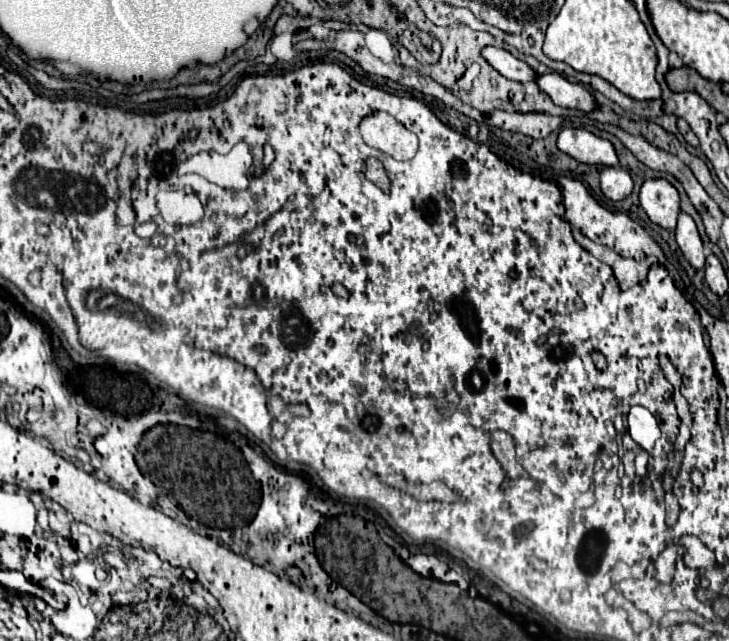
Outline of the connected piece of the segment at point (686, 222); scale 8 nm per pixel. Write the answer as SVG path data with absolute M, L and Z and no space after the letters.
M680 213L678 217L678 225L676 225L676 243L682 249L684 257L688 259L688 263L694 269L702 269L704 267L704 245L702 239L698 235L696 223L688 213Z

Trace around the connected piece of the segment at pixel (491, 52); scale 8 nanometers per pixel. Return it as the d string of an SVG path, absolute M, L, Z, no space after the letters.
M486 47L482 51L484 59L504 77L518 81L518 83L536 83L538 73L524 61L516 59L510 51L506 49L498 49L498 47Z

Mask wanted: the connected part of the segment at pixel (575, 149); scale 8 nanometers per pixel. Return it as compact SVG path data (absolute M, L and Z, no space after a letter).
M562 129L558 149L586 165L618 165L618 155L608 139L600 139L584 129Z

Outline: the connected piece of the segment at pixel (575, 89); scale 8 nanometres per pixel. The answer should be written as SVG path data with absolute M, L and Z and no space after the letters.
M558 73L540 75L538 87L560 107L576 109L576 111L584 111L584 113L590 113L598 107L596 99L592 97L592 93L584 85L570 83L568 79L564 79Z

